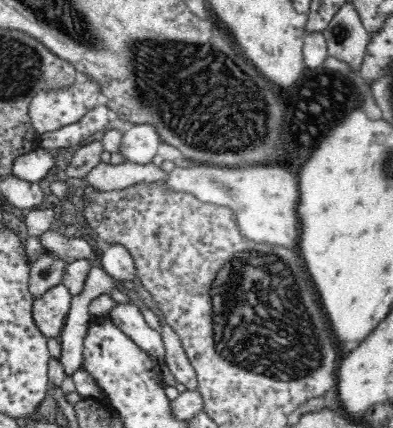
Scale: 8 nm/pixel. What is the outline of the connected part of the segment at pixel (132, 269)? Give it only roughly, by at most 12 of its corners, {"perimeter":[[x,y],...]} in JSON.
{"perimeter":[[119,243],[99,250],[101,264],[116,281],[136,276],[131,253]]}

